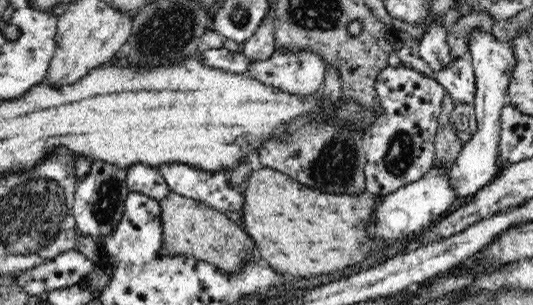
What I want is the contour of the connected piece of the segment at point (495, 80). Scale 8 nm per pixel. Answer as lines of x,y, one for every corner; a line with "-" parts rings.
470,32
468,38
468,54
471,55
475,72
474,108
477,120
476,132
463,144
457,159
450,169
449,184
457,198
468,198
485,187
499,172
496,157
500,140
500,112
504,104
509,102
508,87
510,73
515,65
513,44
496,39
490,32

